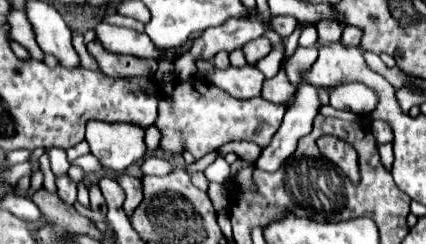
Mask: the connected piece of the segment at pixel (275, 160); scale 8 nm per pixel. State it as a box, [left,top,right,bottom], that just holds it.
[255,84,321,172]

